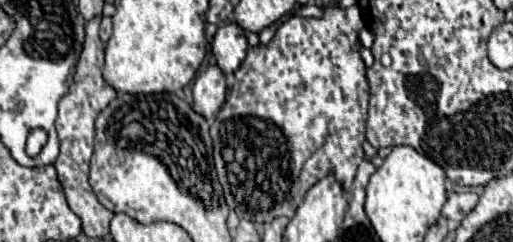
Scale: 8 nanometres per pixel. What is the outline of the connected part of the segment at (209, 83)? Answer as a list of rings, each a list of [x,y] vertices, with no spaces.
[[[212,65],[204,73],[200,73],[192,85],[192,109],[206,119],[214,117],[226,99],[226,77],[224,73]]]

